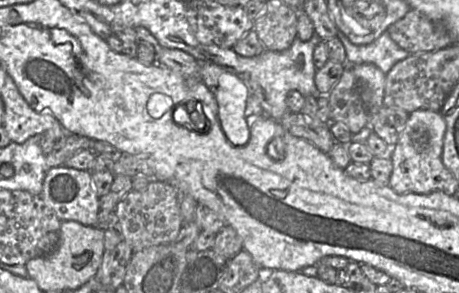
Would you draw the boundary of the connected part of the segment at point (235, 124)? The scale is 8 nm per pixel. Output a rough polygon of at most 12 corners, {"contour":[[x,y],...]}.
{"contour":[[197,60],[200,79],[217,101],[225,135],[246,144],[246,118],[265,115],[235,73]]}

